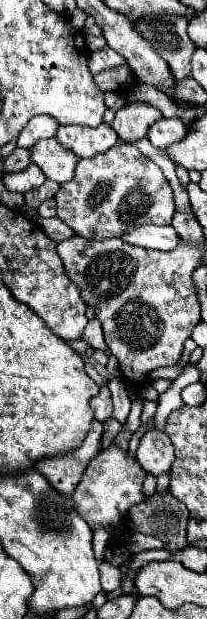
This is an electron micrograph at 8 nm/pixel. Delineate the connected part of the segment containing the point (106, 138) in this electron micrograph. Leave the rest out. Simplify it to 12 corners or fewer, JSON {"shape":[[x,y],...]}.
{"shape":[[108,123],[64,125],[58,143],[80,159],[106,153],[118,135]]}

